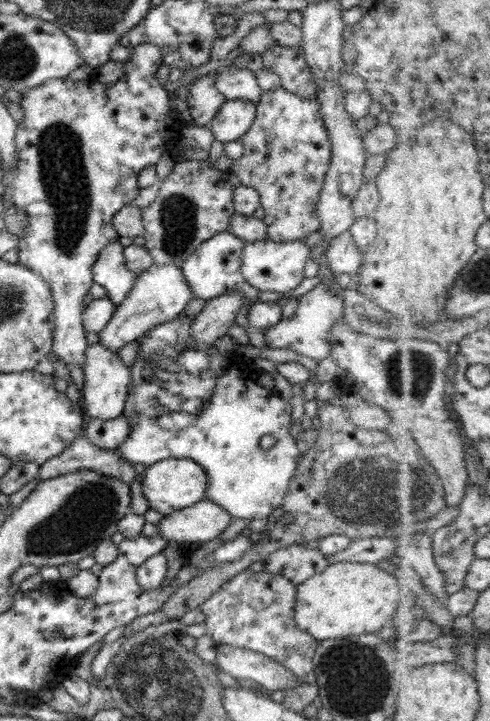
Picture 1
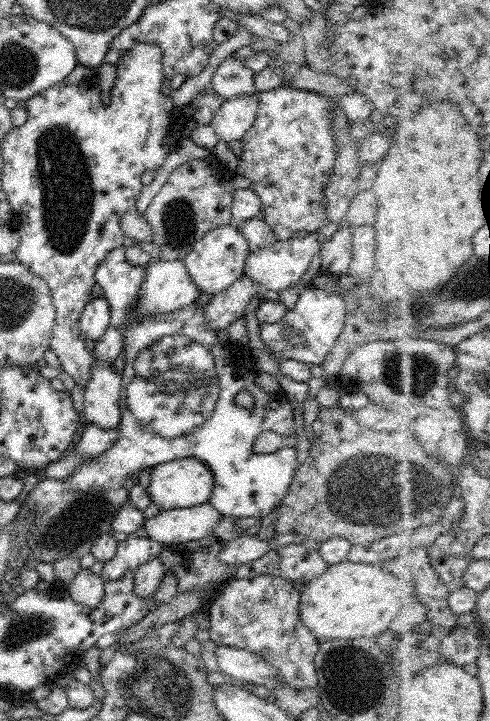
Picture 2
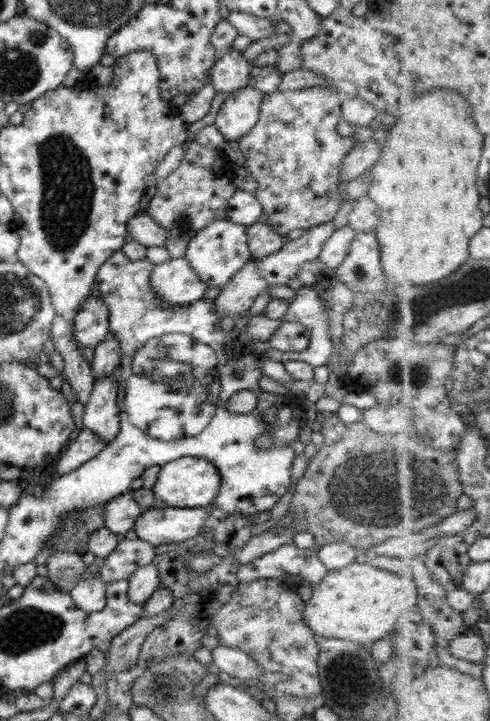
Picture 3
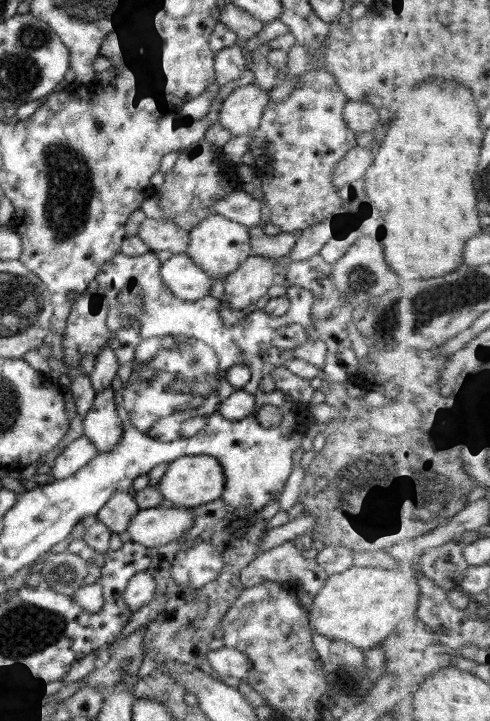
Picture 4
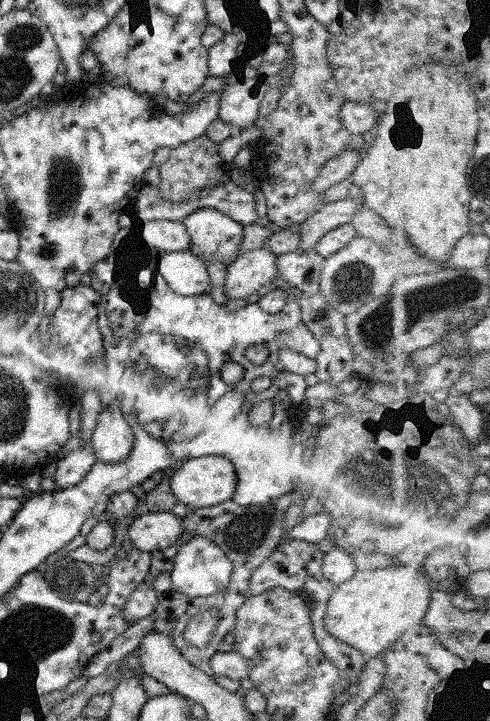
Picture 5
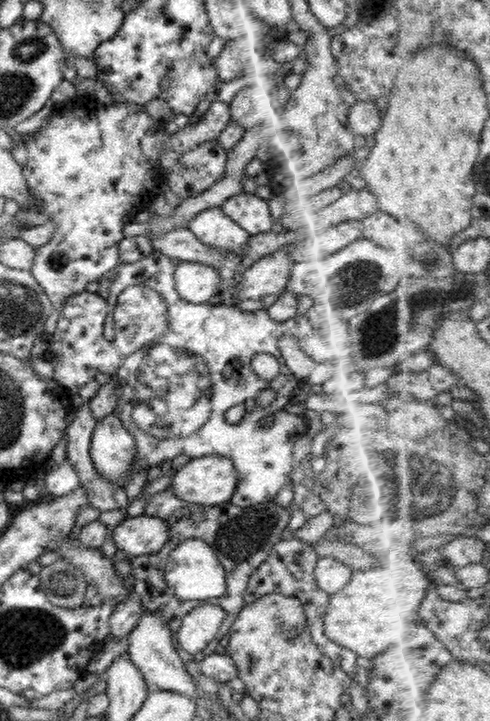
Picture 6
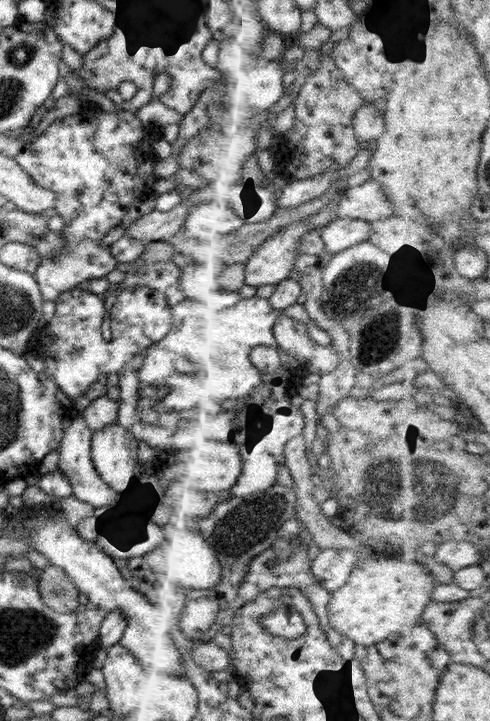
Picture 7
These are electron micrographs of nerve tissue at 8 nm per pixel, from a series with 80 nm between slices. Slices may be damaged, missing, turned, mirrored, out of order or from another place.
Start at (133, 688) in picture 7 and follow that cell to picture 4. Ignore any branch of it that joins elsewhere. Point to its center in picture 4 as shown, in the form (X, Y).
(115, 719)

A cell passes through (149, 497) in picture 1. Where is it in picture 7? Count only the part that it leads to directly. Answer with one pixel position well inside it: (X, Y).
(212, 465)

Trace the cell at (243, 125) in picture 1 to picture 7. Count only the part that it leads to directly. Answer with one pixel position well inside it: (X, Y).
(259, 87)

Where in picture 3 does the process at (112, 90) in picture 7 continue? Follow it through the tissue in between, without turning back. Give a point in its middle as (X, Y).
(179, 40)

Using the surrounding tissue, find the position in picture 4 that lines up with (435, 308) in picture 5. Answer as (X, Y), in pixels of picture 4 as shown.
(441, 311)

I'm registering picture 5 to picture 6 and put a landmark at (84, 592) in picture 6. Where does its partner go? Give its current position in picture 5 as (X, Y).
(89, 590)

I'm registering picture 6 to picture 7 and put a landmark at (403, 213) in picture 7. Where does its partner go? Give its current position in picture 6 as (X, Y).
(401, 213)

